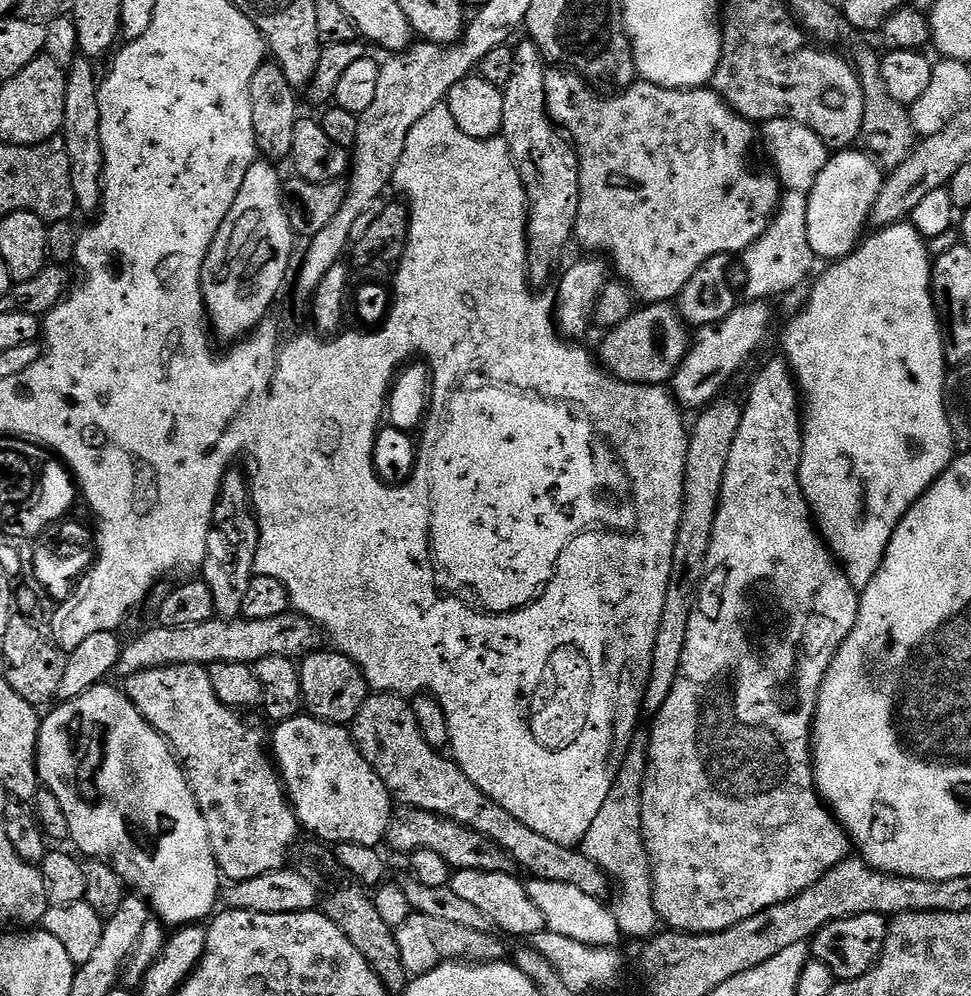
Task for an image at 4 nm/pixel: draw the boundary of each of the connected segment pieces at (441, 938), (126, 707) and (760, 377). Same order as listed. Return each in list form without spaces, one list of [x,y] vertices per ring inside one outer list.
[[[409,914],[402,922],[402,926],[395,929],[395,934],[402,966],[413,977],[424,976],[438,966],[453,962],[495,964],[505,959],[503,939],[500,941],[490,936],[489,931],[478,932],[455,922],[446,922],[445,916],[432,918]]]
[[[101,682],[96,684],[88,692],[84,692],[78,698],[61,703],[61,708],[53,710],[49,716],[43,717],[40,725],[40,737],[36,743],[36,776],[44,783],[43,787],[58,798],[62,810],[66,814],[68,823],[68,835],[71,843],[76,843],[75,851],[82,852],[91,860],[99,860],[101,864],[110,866],[114,874],[118,876],[125,889],[131,890],[148,905],[151,915],[156,916],[161,925],[176,924],[172,926],[196,926],[207,921],[213,915],[212,907],[218,904],[218,897],[222,892],[222,880],[218,875],[215,860],[206,851],[206,837],[204,835],[204,819],[196,805],[196,799],[188,788],[184,772],[176,763],[176,758],[168,748],[167,742],[163,740],[149,724],[142,718],[139,710],[133,706],[127,696],[119,687],[111,688],[111,683]]]
[[[777,358],[772,360],[756,377],[752,380],[752,385],[748,388],[748,397],[742,400],[742,411],[740,414],[740,425],[738,432],[734,434],[730,452],[726,458],[726,466],[722,474],[720,486],[720,502],[716,507],[716,517],[714,518],[714,530],[710,538],[708,553],[704,558],[702,569],[702,583],[698,588],[698,599],[695,601],[692,613],[690,614],[690,626],[686,626],[686,646],[682,646],[682,662],[680,663],[680,672],[674,682],[674,688],[666,698],[666,702],[661,706],[659,712],[655,713],[648,737],[648,765],[644,770],[644,785],[640,791],[640,836],[644,840],[645,854],[648,856],[648,863],[652,870],[652,901],[656,907],[656,915],[661,921],[664,920],[669,929],[677,932],[686,932],[697,936],[698,934],[710,934],[711,932],[721,932],[730,926],[738,926],[746,918],[754,918],[762,910],[770,906],[778,906],[787,900],[793,900],[798,894],[802,894],[808,888],[813,888],[820,877],[825,876],[834,866],[842,863],[850,852],[850,844],[842,835],[831,811],[826,807],[820,798],[820,793],[816,791],[816,773],[812,767],[812,721],[816,719],[816,707],[820,691],[824,685],[824,675],[828,673],[828,667],[832,665],[832,659],[836,657],[836,651],[844,644],[844,640],[854,628],[854,622],[860,609],[860,597],[858,589],[851,584],[846,578],[846,574],[840,569],[839,563],[834,559],[831,552],[828,551],[823,540],[820,539],[812,518],[808,510],[808,503],[804,501],[804,495],[800,489],[798,473],[800,470],[800,451],[804,433],[802,431],[802,401],[798,395],[798,389],[790,369],[783,359]]]

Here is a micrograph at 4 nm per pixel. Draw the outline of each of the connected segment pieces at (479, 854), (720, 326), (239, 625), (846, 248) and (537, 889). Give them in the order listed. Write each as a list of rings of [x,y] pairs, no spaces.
[[[416,808],[400,810],[393,815],[388,824],[386,837],[387,847],[396,852],[411,854],[418,850],[433,851],[448,863],[453,870],[479,870],[479,872],[512,872],[514,865],[503,852],[494,844],[453,823],[452,820],[443,820],[441,816],[434,816],[429,812],[419,812]]]
[[[744,302],[726,318],[695,329],[688,353],[670,381],[670,392],[681,409],[703,410],[721,395],[724,383],[763,342],[772,320],[768,306],[764,302]]]
[[[289,610],[274,618],[261,620],[219,619],[213,618],[198,626],[181,628],[161,628],[153,626],[149,632],[141,634],[137,640],[123,645],[120,660],[114,669],[115,675],[127,678],[142,670],[165,668],[175,664],[247,664],[254,666],[262,658],[286,658],[289,662],[317,651],[317,625],[304,616]]]
[[[840,150],[837,151],[834,155],[831,155],[829,157],[829,160],[827,162],[827,165],[822,169],[822,171],[819,172],[819,176],[817,176],[815,180],[815,184],[809,189],[807,193],[807,241],[810,242],[810,248],[813,252],[813,255],[815,257],[820,257],[826,259],[826,260],[834,260],[836,258],[842,258],[846,255],[848,255],[854,248],[859,236],[860,232],[865,224],[867,223],[867,220],[869,219],[869,216],[871,215],[871,210],[873,208],[874,202],[877,200],[877,195],[879,194],[881,190],[881,186],[883,184],[883,171],[881,170],[879,165],[875,164],[875,161],[872,160],[870,156],[868,156],[867,153],[864,153],[860,150]]]
[[[535,878],[527,881],[528,897],[542,912],[544,927],[554,934],[562,934],[562,938],[572,938],[574,942],[589,944],[595,948],[611,948],[619,945],[622,933],[615,915],[604,909],[604,900],[590,898],[590,894],[582,894],[582,890],[570,886],[566,882],[550,882]]]

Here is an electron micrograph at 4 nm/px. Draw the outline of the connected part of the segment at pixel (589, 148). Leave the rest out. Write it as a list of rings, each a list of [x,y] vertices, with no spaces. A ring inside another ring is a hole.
[[[548,70],[544,74],[544,108],[548,118],[570,137],[576,149],[576,158],[580,169],[580,201],[576,218],[575,243],[580,243],[588,254],[603,254],[610,261],[621,281],[630,289],[633,297],[644,304],[662,304],[672,302],[680,295],[680,291],[690,282],[690,278],[710,258],[725,254],[742,254],[763,232],[778,211],[782,199],[782,188],[771,175],[755,176],[748,169],[748,151],[752,148],[752,128],[749,121],[733,112],[715,92],[703,88],[660,88],[647,82],[633,82],[623,89],[620,96],[608,96],[599,100],[593,89],[581,77],[571,70]]]

